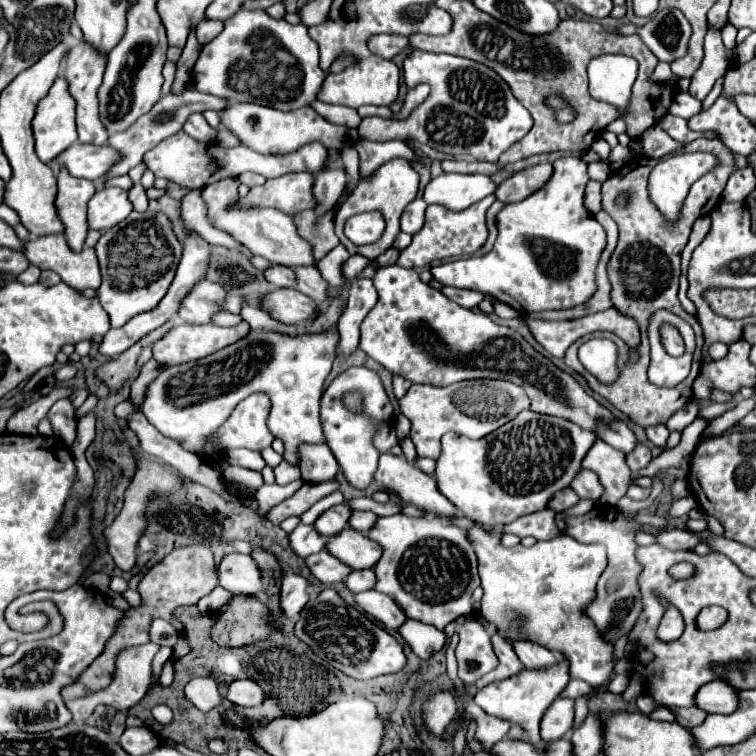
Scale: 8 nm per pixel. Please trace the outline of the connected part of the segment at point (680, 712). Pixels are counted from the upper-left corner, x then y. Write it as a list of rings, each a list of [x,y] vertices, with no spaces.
[[[693,706],[693,708],[675,708],[673,714],[675,714],[677,722],[679,722],[681,726],[685,726],[685,728],[695,728],[695,726],[703,724],[703,720],[705,720],[705,716],[707,716],[707,712],[699,710],[699,708],[695,708],[695,706]]]

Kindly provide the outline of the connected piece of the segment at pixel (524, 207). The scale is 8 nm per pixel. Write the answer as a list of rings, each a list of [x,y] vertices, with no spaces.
[[[565,156],[555,164],[551,180],[517,204],[507,204],[497,216],[499,236],[489,254],[458,259],[431,268],[443,286],[469,288],[509,304],[521,314],[543,310],[567,310],[585,304],[597,290],[595,268],[607,234],[583,206],[583,192],[589,180],[587,164],[581,158]]]

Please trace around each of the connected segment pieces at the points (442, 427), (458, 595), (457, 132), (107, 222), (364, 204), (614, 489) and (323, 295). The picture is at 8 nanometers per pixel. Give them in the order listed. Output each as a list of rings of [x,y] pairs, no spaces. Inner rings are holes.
[[[465,380],[455,382],[451,386],[427,386],[413,384],[409,392],[399,400],[403,416],[411,420],[411,440],[417,448],[419,456],[437,460],[439,440],[447,432],[457,432],[461,436],[481,440],[493,430],[501,428],[509,420],[513,420],[521,410],[531,406],[529,396],[517,384],[505,380]]]
[[[397,514],[389,518],[379,518],[375,528],[369,532],[369,538],[383,546],[383,556],[373,568],[377,574],[375,590],[391,596],[407,614],[407,618],[433,624],[435,628],[443,630],[449,622],[473,612],[471,594],[479,586],[477,556],[461,528],[445,524],[441,518],[411,518],[405,514]]]
[[[413,48],[403,62],[407,90],[417,84],[429,84],[431,94],[411,110],[403,120],[397,118],[363,118],[359,124],[361,138],[367,140],[417,140],[439,152],[453,156],[473,156],[475,160],[499,162],[499,156],[533,126],[531,114],[511,94],[507,82],[485,64],[457,58],[451,54],[433,54]],[[433,68],[433,74],[431,74]],[[433,76],[433,82],[431,82]]]
[[[101,188],[89,200],[89,228],[107,230],[125,220],[133,210],[127,190],[123,188]]]
[[[405,158],[389,160],[387,164],[383,164],[383,168],[379,166],[379,170],[377,170],[371,178],[361,180],[359,186],[353,190],[353,194],[337,208],[337,214],[335,214],[335,234],[339,236],[341,244],[349,250],[349,254],[361,254],[361,256],[367,256],[367,258],[375,260],[379,254],[383,254],[387,248],[391,248],[391,246],[393,246],[393,240],[395,240],[397,234],[399,234],[399,216],[401,216],[401,212],[405,210],[405,206],[415,200],[417,188],[419,188],[419,174],[411,168],[411,164],[409,164]],[[375,208],[381,208],[381,212],[385,214],[385,222],[387,222],[385,234],[383,234],[377,242],[373,242],[373,244],[365,244],[365,246],[353,244],[353,242],[343,234],[343,224],[345,224],[345,220],[351,218],[351,216],[355,216],[355,214],[369,212],[369,210],[375,210]]]
[[[597,438],[595,444],[591,446],[591,450],[587,452],[587,456],[583,458],[581,466],[593,470],[599,476],[601,484],[605,486],[605,494],[599,498],[601,504],[615,506],[619,502],[619,498],[625,496],[625,492],[631,484],[629,482],[631,470],[627,468],[623,452],[611,448],[607,442]]]
[[[301,266],[301,268],[295,268],[295,274],[297,274],[297,290],[307,294],[311,300],[315,300],[317,304],[325,306],[329,300],[327,300],[327,280],[321,276],[321,272],[317,268],[311,268],[311,266]]]

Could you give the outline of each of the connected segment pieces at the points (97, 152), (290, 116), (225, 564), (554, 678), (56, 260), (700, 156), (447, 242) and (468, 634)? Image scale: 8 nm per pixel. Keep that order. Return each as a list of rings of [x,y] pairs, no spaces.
[[[75,142],[59,158],[55,158],[55,162],[65,164],[69,174],[73,174],[75,178],[99,180],[107,176],[111,164],[119,162],[119,152],[115,152],[115,148],[111,148],[109,144],[95,146],[95,144]]]
[[[229,104],[221,112],[221,124],[233,132],[243,146],[259,152],[259,154],[291,154],[309,142],[321,142],[327,148],[343,148],[349,140],[351,144],[359,140],[357,128],[337,126],[319,116],[311,106],[303,106],[293,112],[281,112],[275,108],[259,106],[259,104]]]
[[[227,554],[219,566],[219,584],[231,594],[265,596],[267,588],[255,560],[245,554]]]
[[[563,658],[553,668],[537,668],[537,670],[523,670],[519,676],[511,676],[511,680],[493,682],[481,688],[475,694],[475,704],[481,706],[487,714],[495,714],[499,718],[507,718],[513,724],[521,724],[527,730],[527,740],[533,744],[543,744],[539,736],[539,722],[549,708],[549,704],[561,694],[561,690],[569,682],[569,662]]]
[[[63,234],[25,242],[25,256],[41,270],[57,272],[61,280],[75,290],[101,286],[99,264],[93,248],[83,246],[83,252],[71,252]]]
[[[711,152],[679,154],[679,156],[669,156],[665,160],[659,160],[657,166],[651,170],[651,176],[649,176],[649,196],[651,196],[653,204],[667,216],[667,220],[677,220],[681,204],[683,204],[691,184],[697,182],[707,172],[715,170],[717,166],[719,166],[719,158]]]
[[[491,194],[491,196],[479,200],[477,204],[473,204],[467,210],[461,210],[461,212],[449,210],[441,204],[427,206],[425,226],[417,234],[413,234],[413,242],[405,250],[401,250],[397,264],[403,268],[427,268],[433,260],[475,254],[485,244],[485,240],[489,236],[487,224],[485,224],[485,214],[493,202],[495,202],[495,196]]]
[[[467,618],[457,628],[457,634],[459,644],[455,648],[455,656],[459,662],[459,678],[463,682],[477,682],[499,664],[491,646],[491,636],[475,618]]]

